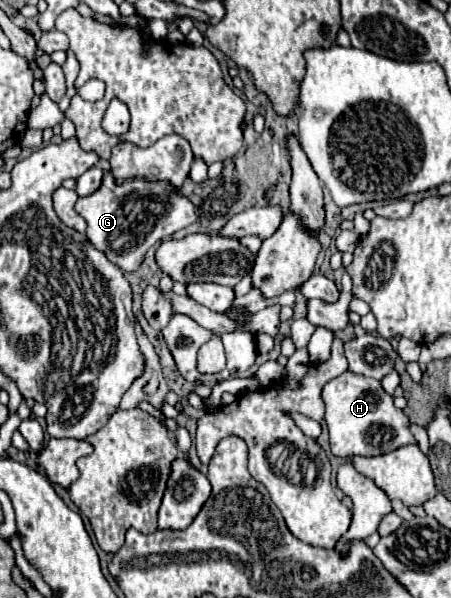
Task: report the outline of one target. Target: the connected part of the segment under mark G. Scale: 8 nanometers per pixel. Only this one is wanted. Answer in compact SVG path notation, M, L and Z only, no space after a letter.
M111 172L103 174L101 186L87 196L79 198L75 210L87 222L87 238L91 244L105 252L105 256L117 264L121 270L137 270L143 262L145 252L159 244L165 236L189 226L195 222L195 206L193 202L181 194L167 180L145 180L131 178L125 182L117 182Z

